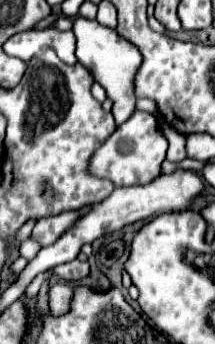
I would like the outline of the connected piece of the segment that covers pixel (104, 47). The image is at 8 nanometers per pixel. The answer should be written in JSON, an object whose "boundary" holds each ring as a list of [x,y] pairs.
{"boundary":[[[76,17],[74,27],[76,35],[76,57],[78,61],[92,73],[94,81],[100,83],[106,89],[108,99],[112,99],[112,115],[116,119],[116,125],[130,119],[130,115],[136,111],[136,93],[134,93],[134,77],[140,69],[142,55],[136,51],[136,45],[128,43],[126,39],[120,39],[116,35],[116,29],[104,27],[98,21],[90,21],[86,17]]]}

